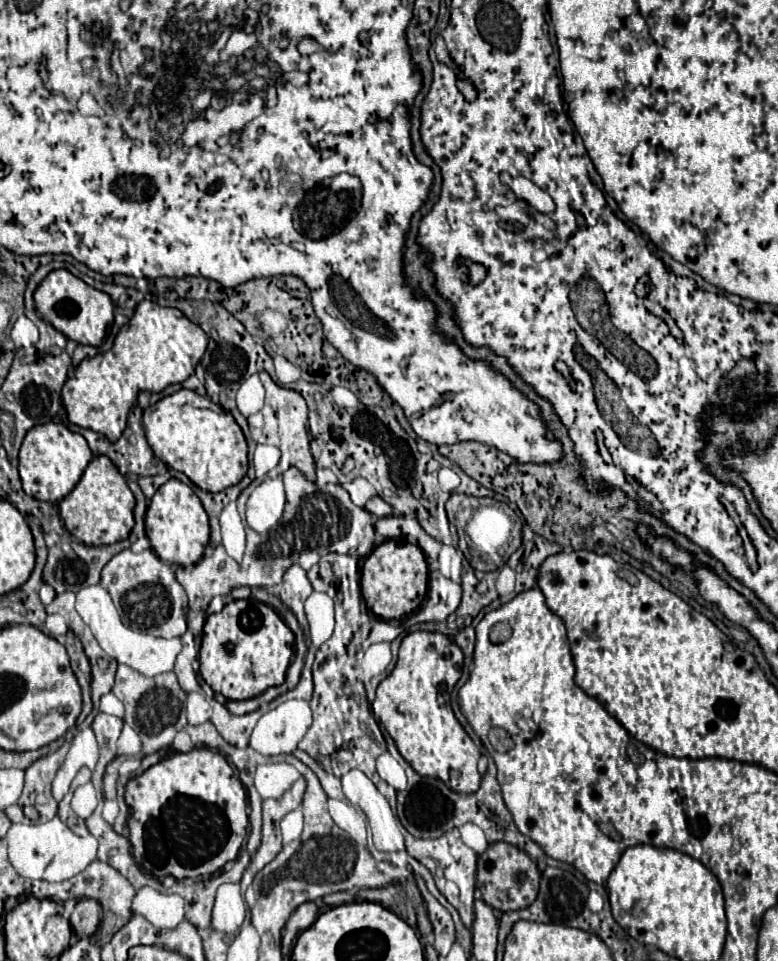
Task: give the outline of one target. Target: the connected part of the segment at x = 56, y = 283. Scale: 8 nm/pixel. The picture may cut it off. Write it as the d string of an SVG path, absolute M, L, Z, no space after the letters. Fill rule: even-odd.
M54 269L44 277L44 281L34 291L34 305L44 321L80 345L98 347L106 335L106 329L114 321L112 299L104 291L86 285L66 269Z

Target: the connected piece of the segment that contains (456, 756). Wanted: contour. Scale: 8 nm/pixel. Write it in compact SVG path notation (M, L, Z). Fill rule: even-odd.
M430 631L408 633L400 643L396 667L376 689L372 711L416 773L442 779L458 793L474 793L480 787L476 769L480 751L450 707L450 693L460 679L460 671L462 649L446 635Z

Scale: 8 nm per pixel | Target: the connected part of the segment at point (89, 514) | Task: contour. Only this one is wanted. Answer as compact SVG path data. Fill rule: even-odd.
M96 455L82 473L76 487L58 503L64 527L86 545L110 545L126 539L134 527L134 495L118 467L106 457Z

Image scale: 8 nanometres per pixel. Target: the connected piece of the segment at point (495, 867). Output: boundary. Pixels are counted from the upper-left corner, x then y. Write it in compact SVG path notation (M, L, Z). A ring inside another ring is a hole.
M504 841L490 843L488 849L478 857L476 887L482 899L498 911L516 911L528 907L538 895L538 883L540 871L536 867L536 861L532 861L524 851L514 845L508 845Z

